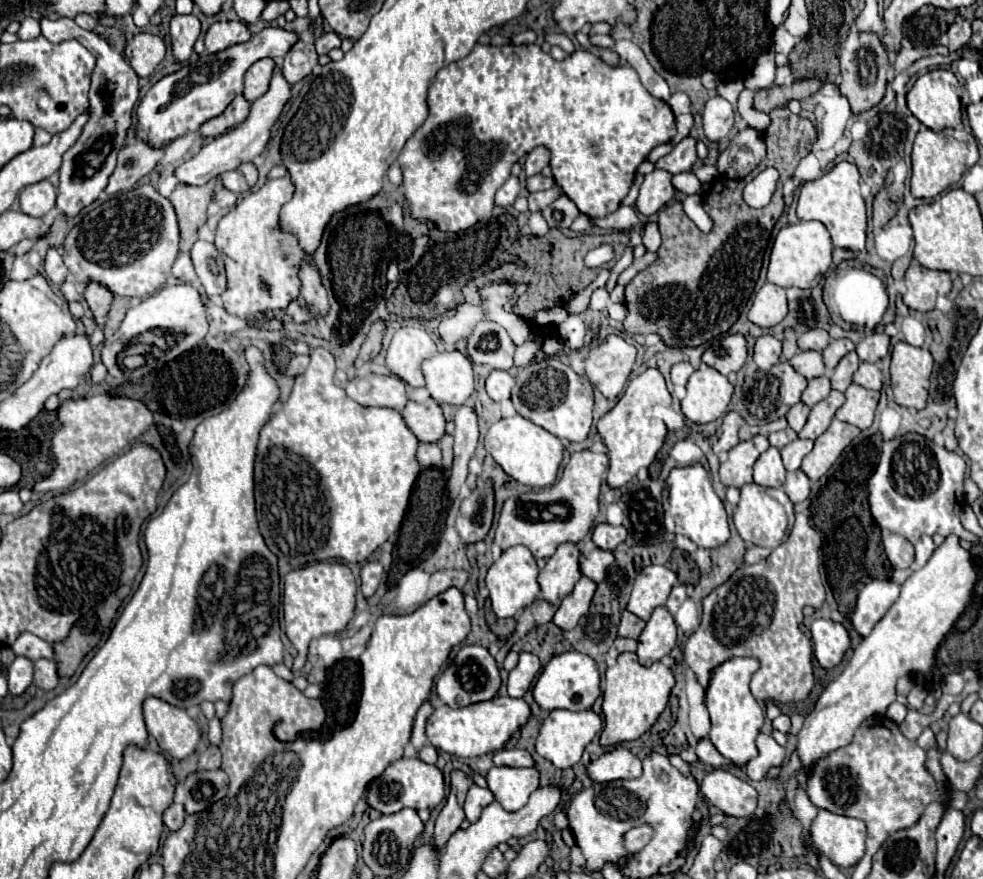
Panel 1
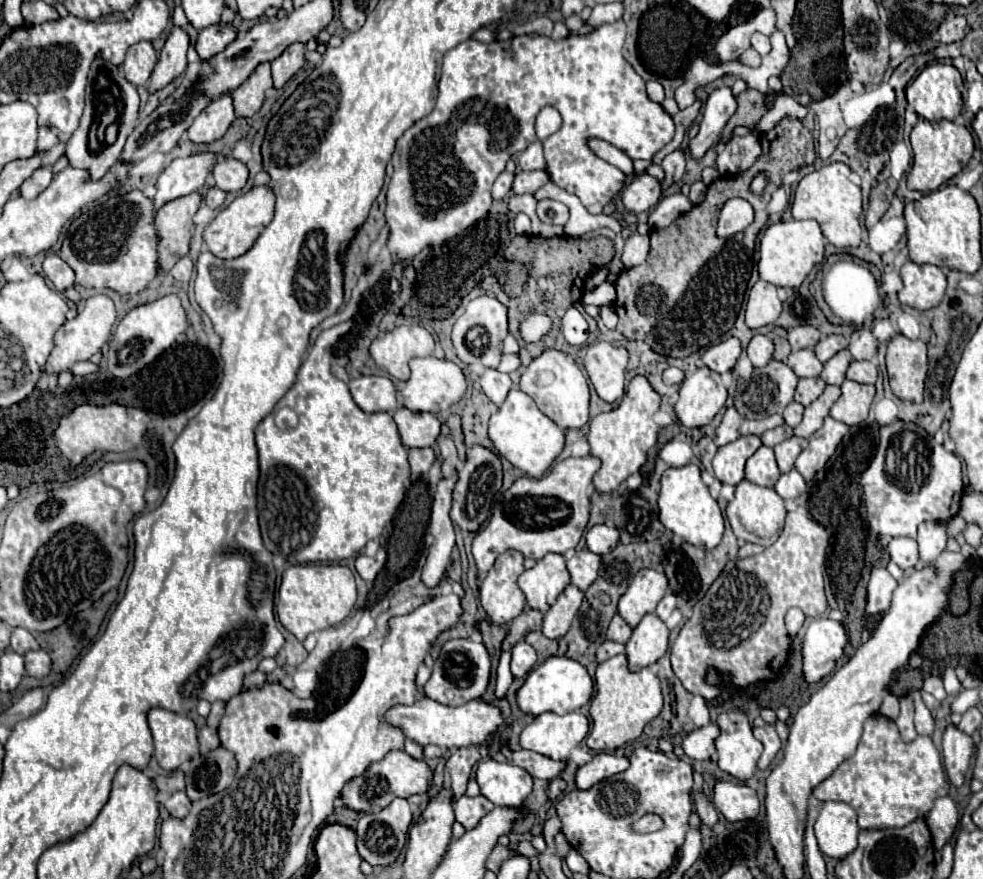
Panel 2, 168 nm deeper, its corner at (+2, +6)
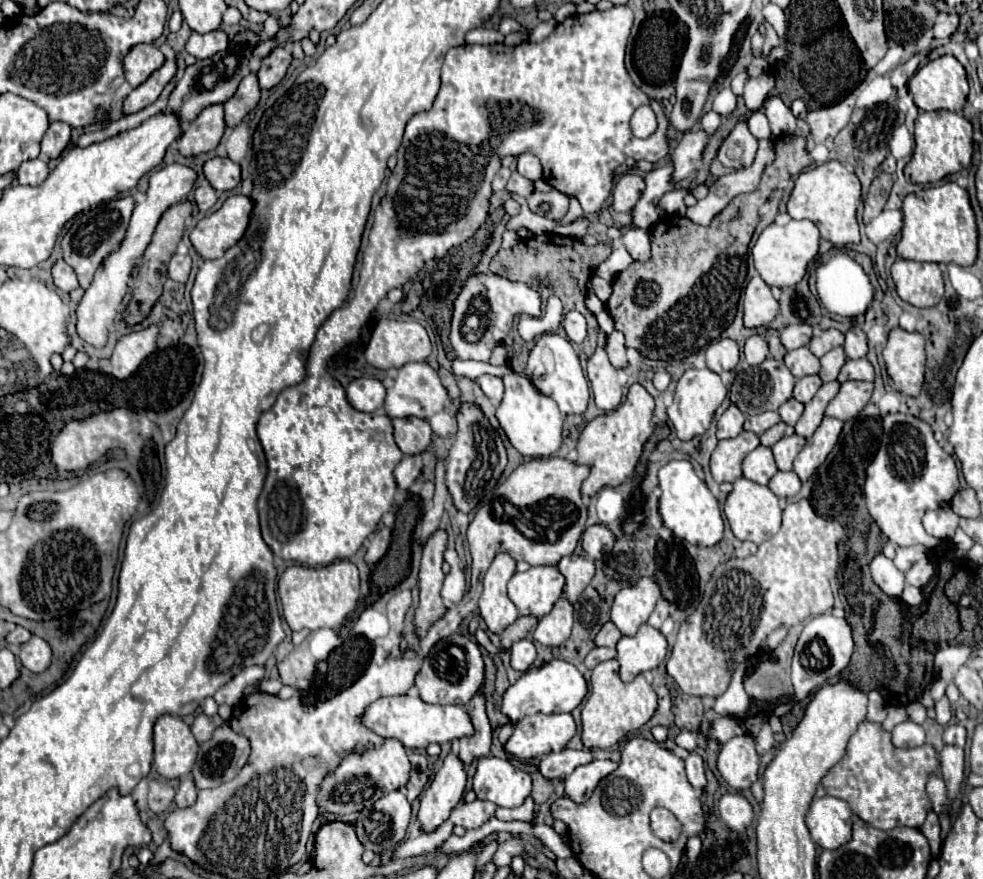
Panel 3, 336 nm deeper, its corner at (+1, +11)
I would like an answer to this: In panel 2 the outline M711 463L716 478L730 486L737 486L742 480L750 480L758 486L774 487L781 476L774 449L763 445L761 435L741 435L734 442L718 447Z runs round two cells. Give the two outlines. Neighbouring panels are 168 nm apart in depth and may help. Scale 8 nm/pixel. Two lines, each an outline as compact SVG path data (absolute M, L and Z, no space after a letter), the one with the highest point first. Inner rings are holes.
M741 435L734 442L718 447L711 460L716 478L722 484L737 486L745 480L746 461L762 445L761 435Z
M760 446L746 461L745 480L758 486L774 487L780 476L773 447Z

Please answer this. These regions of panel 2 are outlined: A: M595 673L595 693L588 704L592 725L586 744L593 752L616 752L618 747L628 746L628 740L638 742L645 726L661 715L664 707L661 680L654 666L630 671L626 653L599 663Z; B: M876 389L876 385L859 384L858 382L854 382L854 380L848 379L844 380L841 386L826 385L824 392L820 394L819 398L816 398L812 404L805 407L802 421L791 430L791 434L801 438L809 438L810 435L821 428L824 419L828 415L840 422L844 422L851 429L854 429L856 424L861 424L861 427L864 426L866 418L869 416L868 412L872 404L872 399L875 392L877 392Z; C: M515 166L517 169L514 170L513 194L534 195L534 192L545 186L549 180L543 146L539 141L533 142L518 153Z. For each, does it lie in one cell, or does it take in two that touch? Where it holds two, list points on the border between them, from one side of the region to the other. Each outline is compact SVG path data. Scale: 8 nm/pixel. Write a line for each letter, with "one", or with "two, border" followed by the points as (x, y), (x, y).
A: one
B: two, border (841, 386), (840, 394), (831, 405), (829, 414)
C: two, border (517, 169), (531, 169), (545, 170)

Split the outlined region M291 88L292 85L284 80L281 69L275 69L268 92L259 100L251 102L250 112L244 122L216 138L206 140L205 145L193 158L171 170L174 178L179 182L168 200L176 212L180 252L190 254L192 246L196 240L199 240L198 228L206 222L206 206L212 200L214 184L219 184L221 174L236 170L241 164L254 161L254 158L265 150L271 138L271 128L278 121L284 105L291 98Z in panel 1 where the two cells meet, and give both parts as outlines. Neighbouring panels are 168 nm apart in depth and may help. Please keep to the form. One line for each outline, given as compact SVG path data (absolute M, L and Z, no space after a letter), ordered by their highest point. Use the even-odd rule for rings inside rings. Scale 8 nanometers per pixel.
M275 69L268 92L261 96L259 100L251 102L250 112L246 120L235 128L231 128L230 131L216 138L206 140L205 145L193 158L171 170L174 178L179 184L199 187L208 183L209 180L219 180L219 177L224 172L236 170L241 164L254 161L254 158L265 150L264 148L266 148L271 138L271 128L278 121L278 117L283 113L284 105L291 98L291 88L292 85L284 80L281 69Z
M209 180L199 187L179 184L168 198L176 212L180 252L190 254L192 246L199 240L198 228L206 222L206 206L212 200L214 184L219 184L219 180Z

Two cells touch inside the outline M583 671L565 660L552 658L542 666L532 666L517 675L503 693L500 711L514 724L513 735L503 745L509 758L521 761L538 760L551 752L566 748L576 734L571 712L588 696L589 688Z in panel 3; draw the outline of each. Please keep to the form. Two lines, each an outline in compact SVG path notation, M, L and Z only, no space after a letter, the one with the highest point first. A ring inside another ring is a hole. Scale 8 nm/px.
M552 658L542 666L532 666L526 672L517 675L517 683L511 681L510 687L503 693L500 711L513 724L523 717L536 713L569 713L576 709L588 696L589 688L583 678L583 671L565 660Z
M536 713L514 724L513 735L503 745L509 758L538 760L566 748L576 734L576 723L569 713Z

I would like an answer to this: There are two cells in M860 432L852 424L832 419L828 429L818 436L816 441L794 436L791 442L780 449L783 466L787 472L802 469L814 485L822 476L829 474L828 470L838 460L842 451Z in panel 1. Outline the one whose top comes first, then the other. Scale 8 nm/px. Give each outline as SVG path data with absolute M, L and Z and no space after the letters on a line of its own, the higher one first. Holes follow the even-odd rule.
M832 419L828 429L814 441L812 451L802 460L800 469L811 480L812 485L822 476L829 474L828 470L838 460L842 451L858 437L861 431L837 419Z
M794 436L791 442L780 449L780 455L785 470L787 472L799 470L802 460L812 451L813 447L814 441Z

